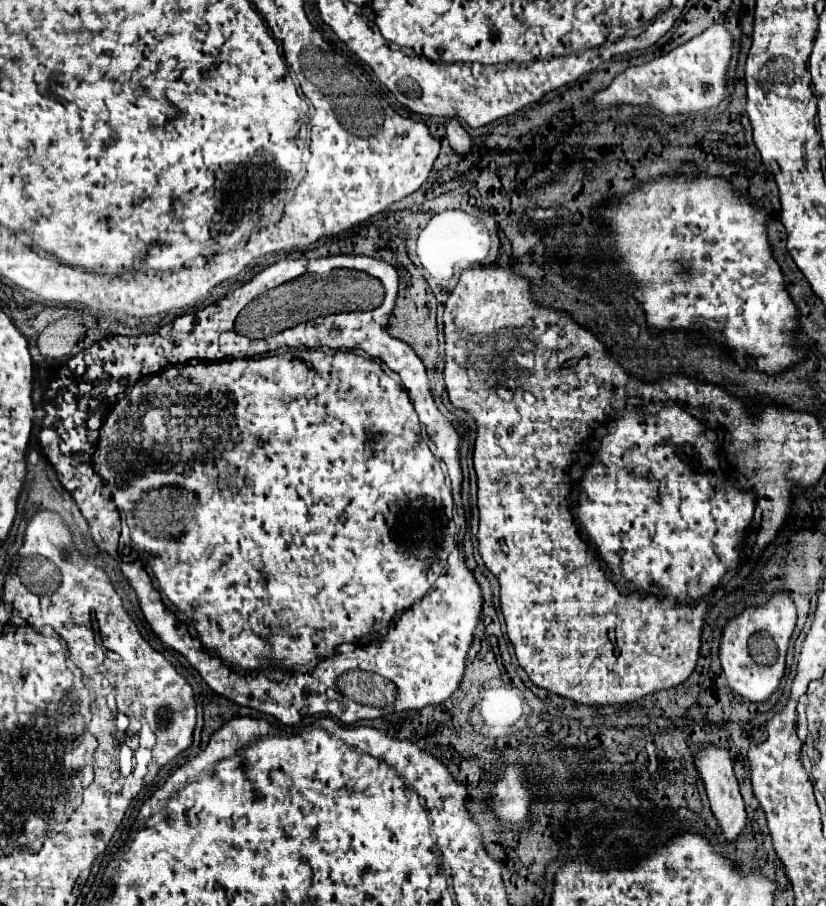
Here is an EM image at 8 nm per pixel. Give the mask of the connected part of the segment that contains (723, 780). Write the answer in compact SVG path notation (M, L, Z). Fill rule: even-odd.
M705 747L695 755L695 767L699 769L705 789L707 789L707 797L711 803L711 811L721 827L721 833L725 837L725 841L735 843L737 837L741 835L741 831L747 825L747 813L745 813L745 805L743 805L743 797L739 793L739 785L737 779L733 775L733 765L729 759L729 753L723 749L715 749L715 747Z

